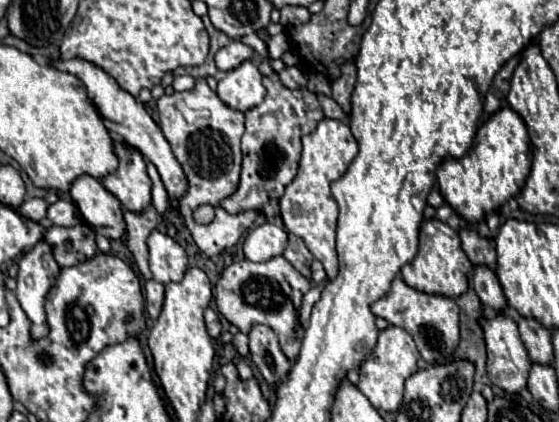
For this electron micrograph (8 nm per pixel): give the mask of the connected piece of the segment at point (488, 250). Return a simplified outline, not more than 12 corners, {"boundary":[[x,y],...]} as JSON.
{"boundary":[[462,228],[462,250],[472,264],[496,266],[494,244]]}

